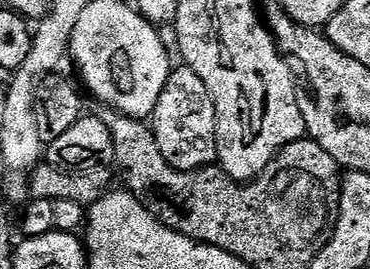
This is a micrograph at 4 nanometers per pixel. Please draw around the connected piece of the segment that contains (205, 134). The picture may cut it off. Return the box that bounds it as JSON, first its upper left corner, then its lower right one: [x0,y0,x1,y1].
[149,68,217,173]

